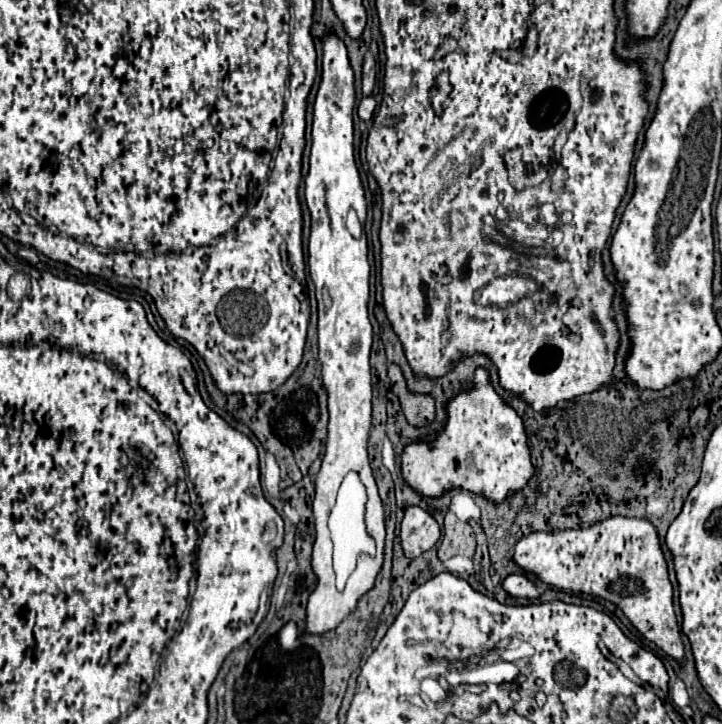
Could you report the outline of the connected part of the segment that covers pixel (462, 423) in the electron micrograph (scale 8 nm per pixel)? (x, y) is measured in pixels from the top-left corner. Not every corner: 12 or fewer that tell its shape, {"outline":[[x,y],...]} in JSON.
{"outline":[[487,368],[445,402],[433,440],[405,444],[403,480],[491,504],[535,476],[521,416]]}

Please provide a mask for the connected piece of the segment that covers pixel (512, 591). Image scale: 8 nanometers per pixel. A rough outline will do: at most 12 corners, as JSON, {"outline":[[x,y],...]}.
{"outline":[[509,574],[503,590],[513,598],[537,600],[541,592],[525,574]]}

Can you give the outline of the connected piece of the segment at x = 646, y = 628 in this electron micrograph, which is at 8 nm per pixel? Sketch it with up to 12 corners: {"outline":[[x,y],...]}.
{"outline":[[655,526],[533,532],[515,562],[619,606],[683,664]]}

